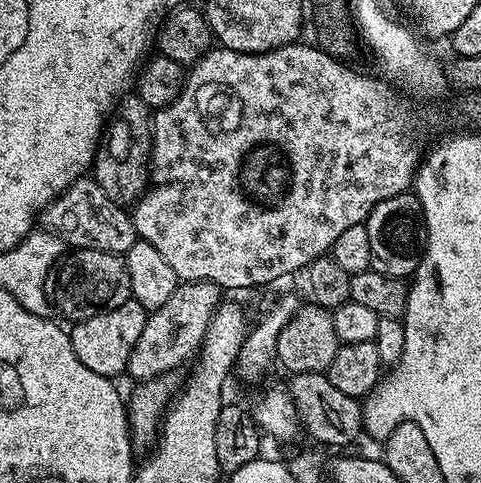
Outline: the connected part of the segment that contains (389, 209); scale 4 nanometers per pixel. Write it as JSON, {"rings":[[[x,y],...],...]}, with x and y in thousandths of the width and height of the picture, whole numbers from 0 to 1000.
{"rings":[[[854,395],[802,410],[769,435],[757,458],[761,484],[769,491],[769,557],[786,567],[848,576],[865,561],[881,528],[881,458],[873,445],[873,422]]]}

